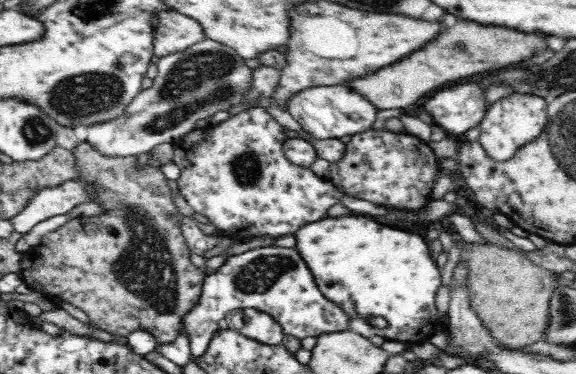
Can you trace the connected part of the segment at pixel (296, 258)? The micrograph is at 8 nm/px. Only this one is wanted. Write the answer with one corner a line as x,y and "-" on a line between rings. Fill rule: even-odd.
272,244
232,255
217,271
205,277
200,299
182,318
180,334
187,336
191,354
204,354
217,330
218,321
230,311
241,308
269,314
280,324
284,334
291,334
299,340
306,336
317,337
332,331
348,330
348,315
320,294
310,269
296,248
280,248

